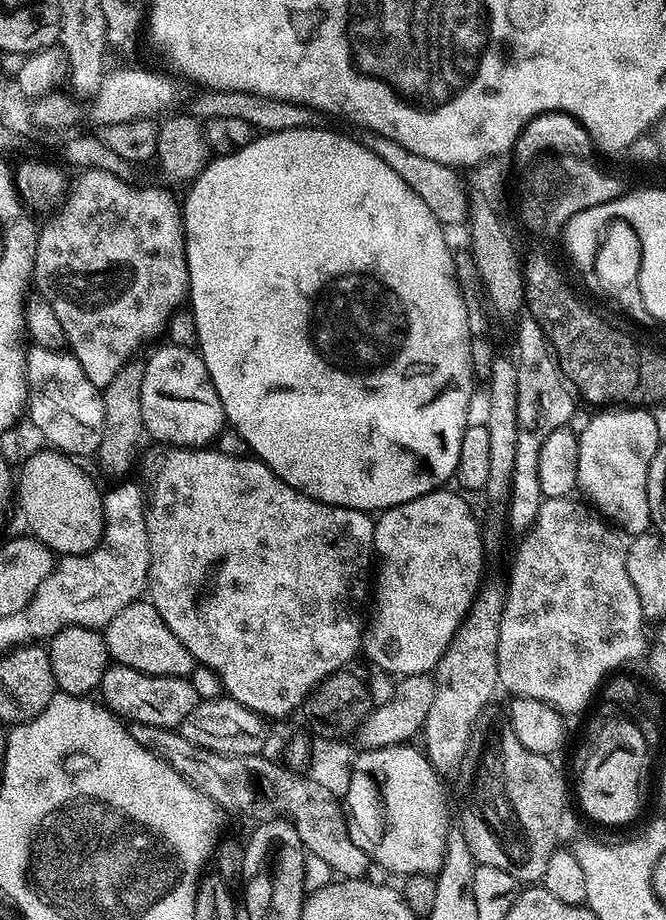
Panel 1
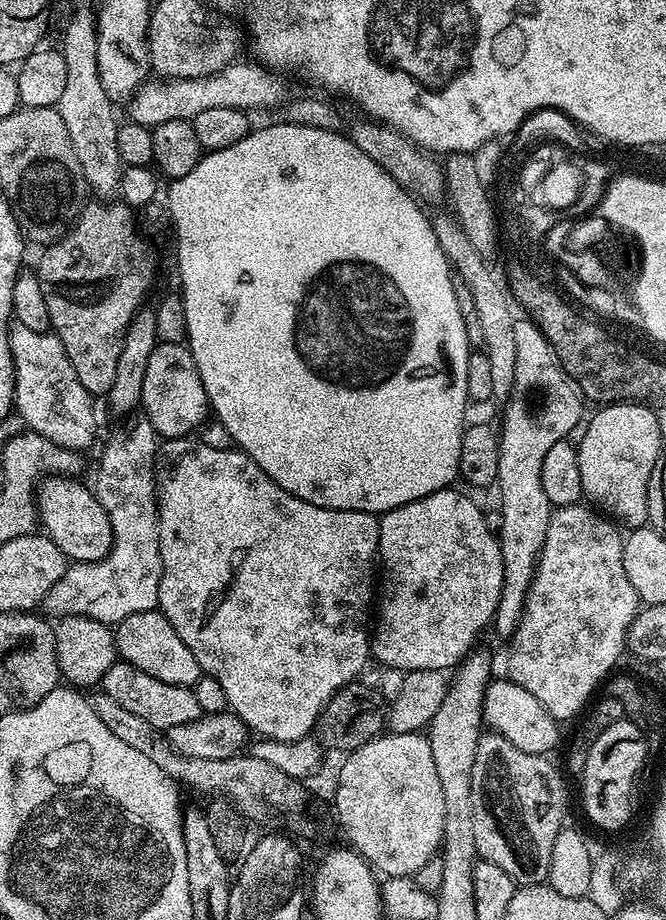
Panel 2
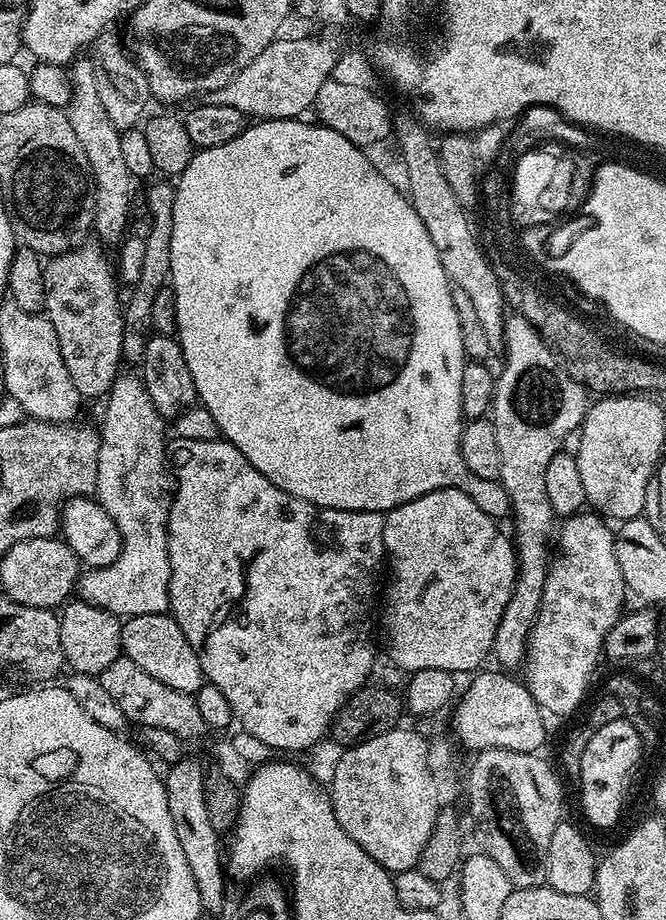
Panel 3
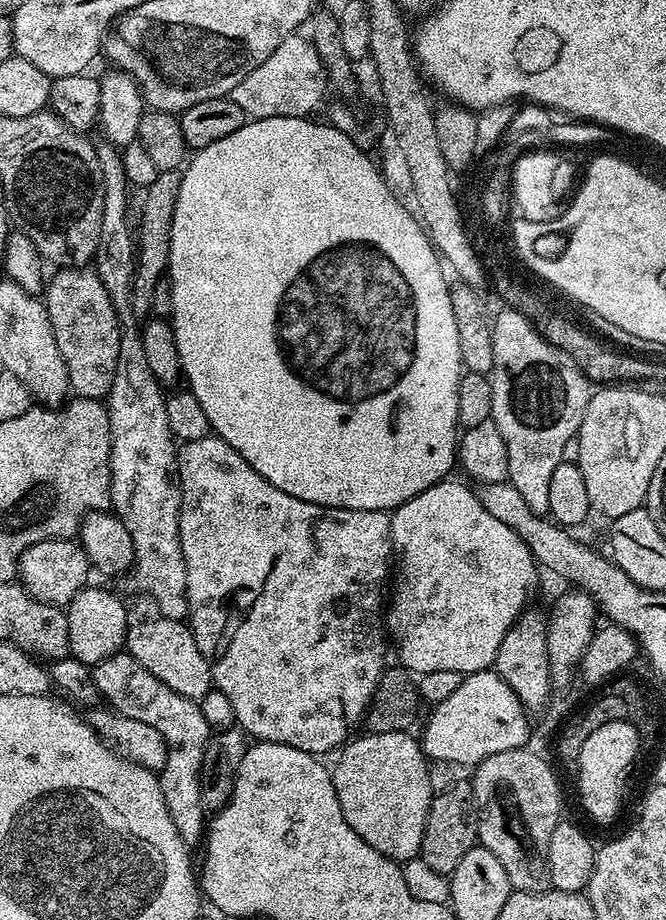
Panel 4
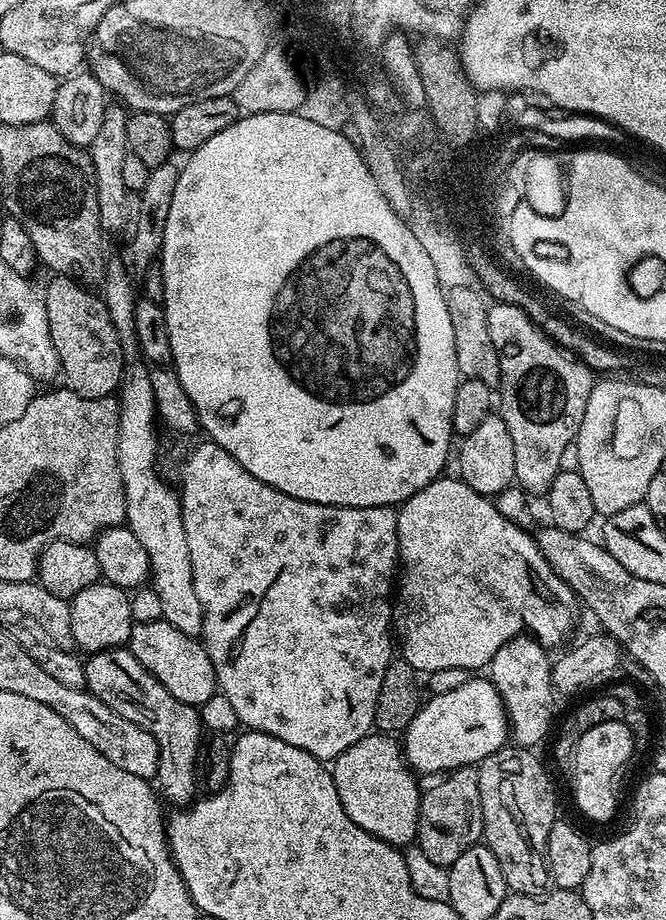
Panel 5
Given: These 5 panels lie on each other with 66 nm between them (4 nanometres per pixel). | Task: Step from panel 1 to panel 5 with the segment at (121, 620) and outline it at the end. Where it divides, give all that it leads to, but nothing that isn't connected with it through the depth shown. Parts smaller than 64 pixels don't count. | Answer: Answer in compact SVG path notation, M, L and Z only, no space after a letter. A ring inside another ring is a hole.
M162 618L155 619L144 620L141 624L140 621L133 623L126 645L128 651L138 658L138 662L142 662L142 666L157 682L174 694L174 698L178 698L178 702L199 706L218 691L210 654L197 637L182 634L178 626Z

